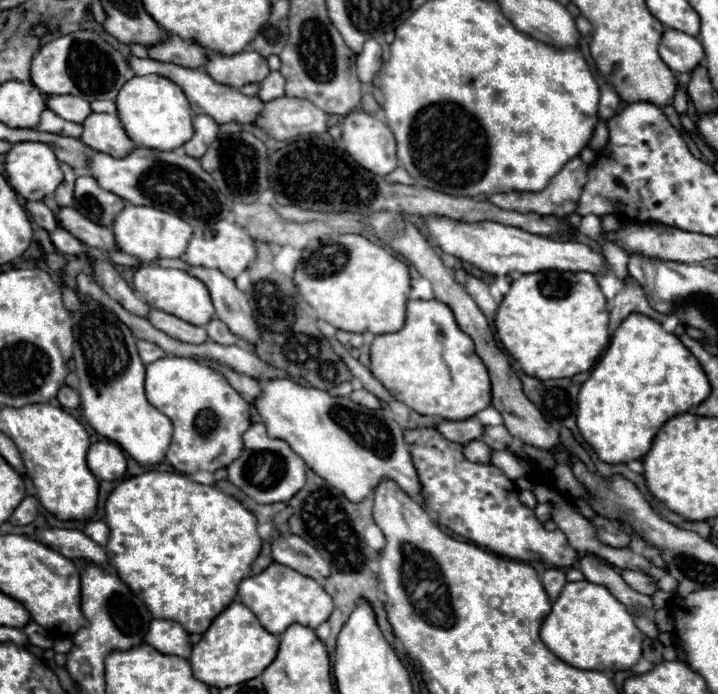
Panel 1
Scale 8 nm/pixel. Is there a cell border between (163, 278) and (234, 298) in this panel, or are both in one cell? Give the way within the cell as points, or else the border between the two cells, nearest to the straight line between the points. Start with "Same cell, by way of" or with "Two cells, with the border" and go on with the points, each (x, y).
Two cells, with the border (188, 270), (190, 275), (200, 279), (208, 288), (213, 306), (215, 307), (214, 317)

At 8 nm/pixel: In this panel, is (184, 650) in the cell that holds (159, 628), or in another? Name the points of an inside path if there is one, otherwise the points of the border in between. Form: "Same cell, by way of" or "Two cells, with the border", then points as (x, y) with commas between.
Same cell, by way of (154, 631), (170, 644)

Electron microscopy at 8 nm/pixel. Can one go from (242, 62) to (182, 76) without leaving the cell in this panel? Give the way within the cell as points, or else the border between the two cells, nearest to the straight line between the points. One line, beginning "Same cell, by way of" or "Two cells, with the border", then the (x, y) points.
Two cells, with the border (205, 68), (208, 75), (214, 81), (240, 90)

